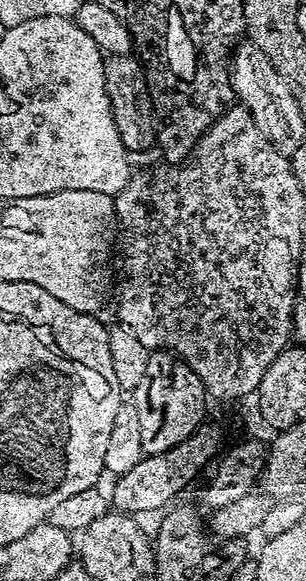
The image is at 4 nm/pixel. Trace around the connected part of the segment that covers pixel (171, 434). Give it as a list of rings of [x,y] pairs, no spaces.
[[[165,351],[151,352],[144,384],[146,405],[138,405],[143,454],[168,451],[188,439],[203,424],[208,398],[200,379],[183,361]]]

